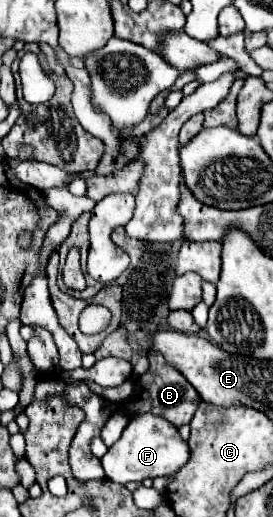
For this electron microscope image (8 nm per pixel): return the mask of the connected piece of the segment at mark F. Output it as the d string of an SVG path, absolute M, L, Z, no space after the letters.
M135 415L129 425L125 427L121 439L109 447L105 457L101 459L105 475L121 485L127 485L131 481L143 481L147 477L155 479L161 475L173 475L177 469L181 469L189 461L189 445L181 439L179 431L171 427L165 419L159 419L157 415Z

